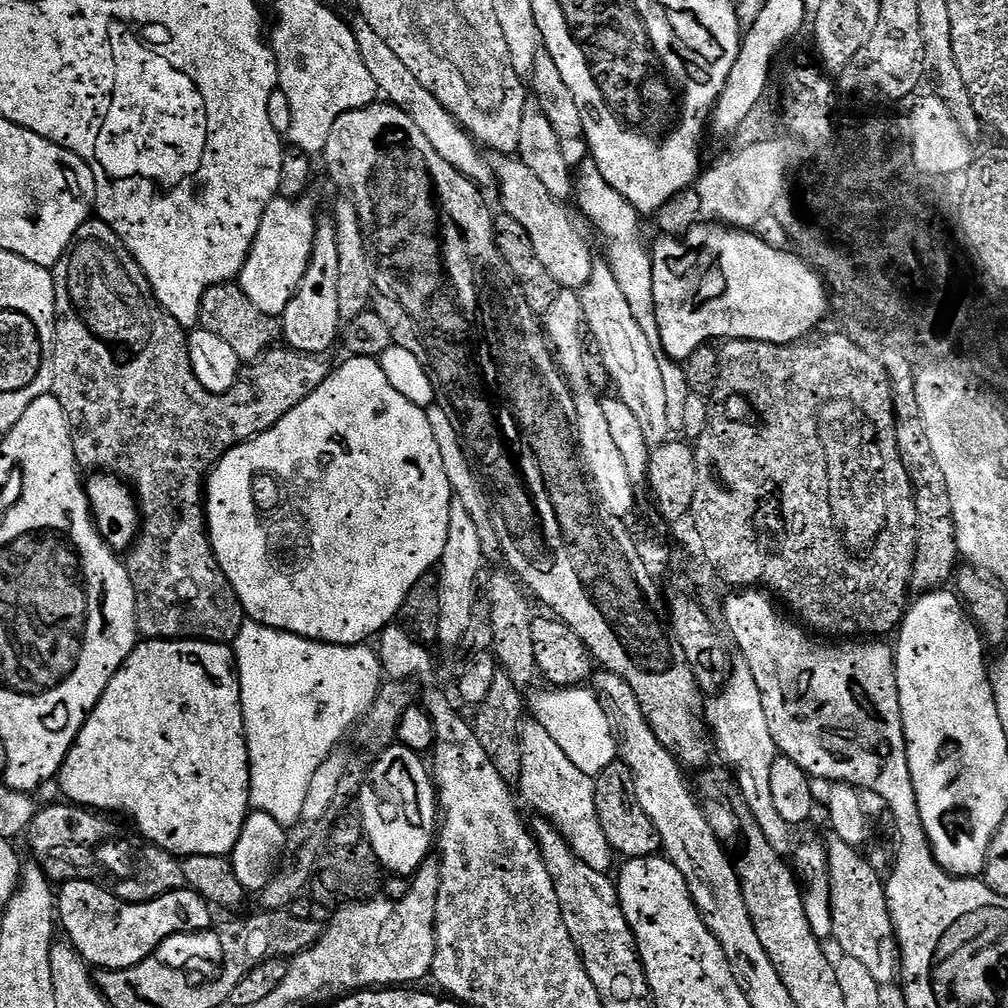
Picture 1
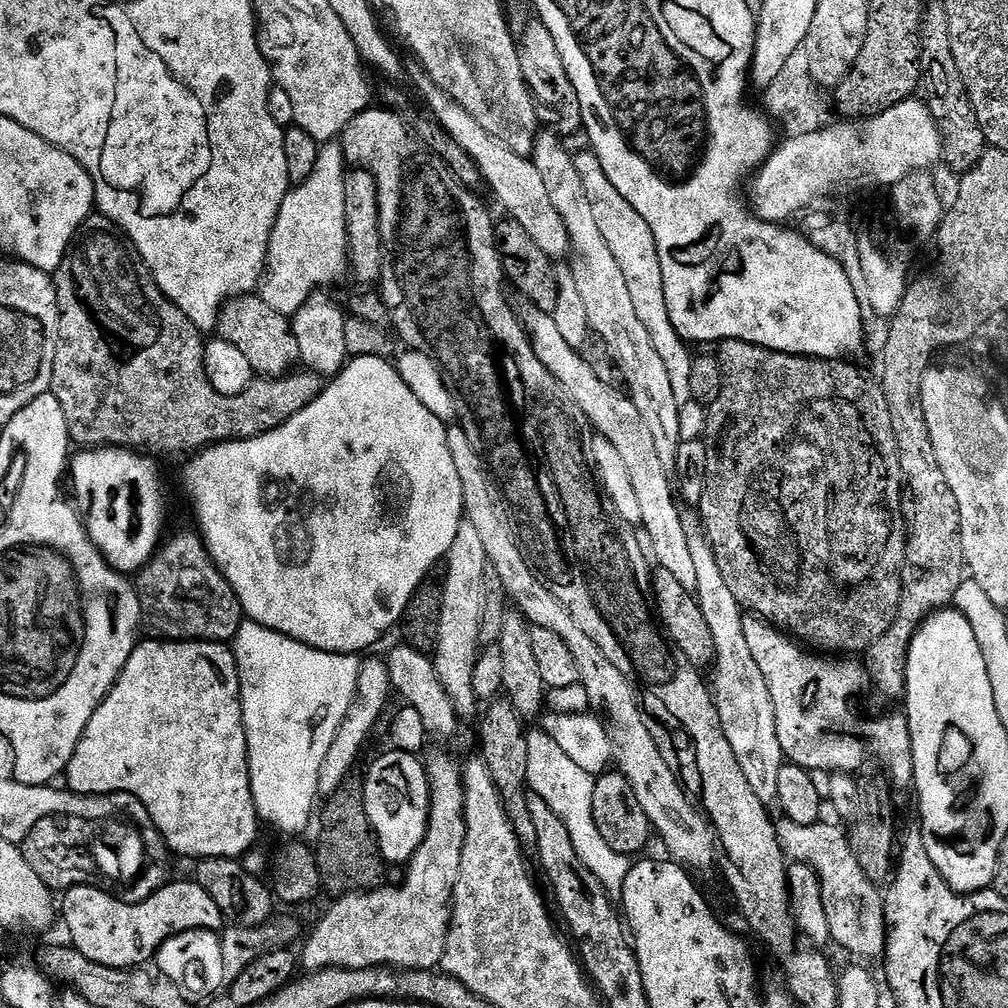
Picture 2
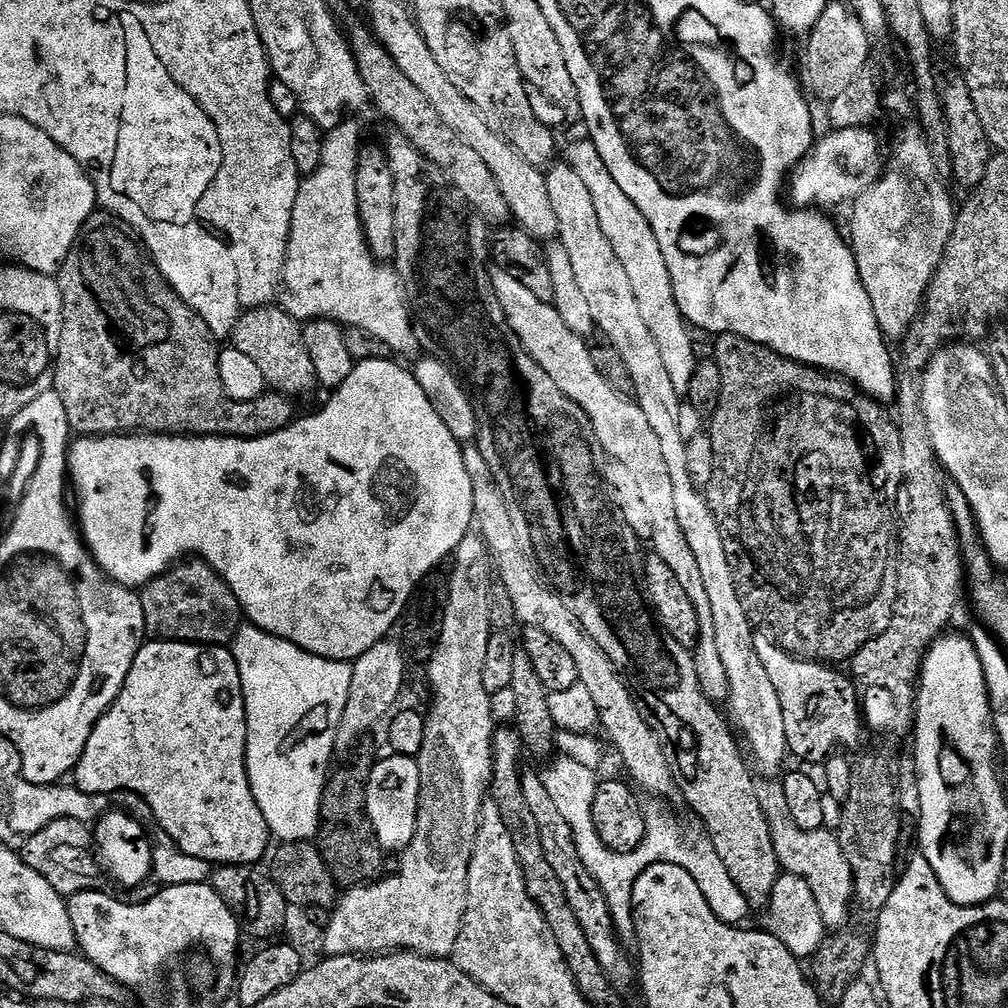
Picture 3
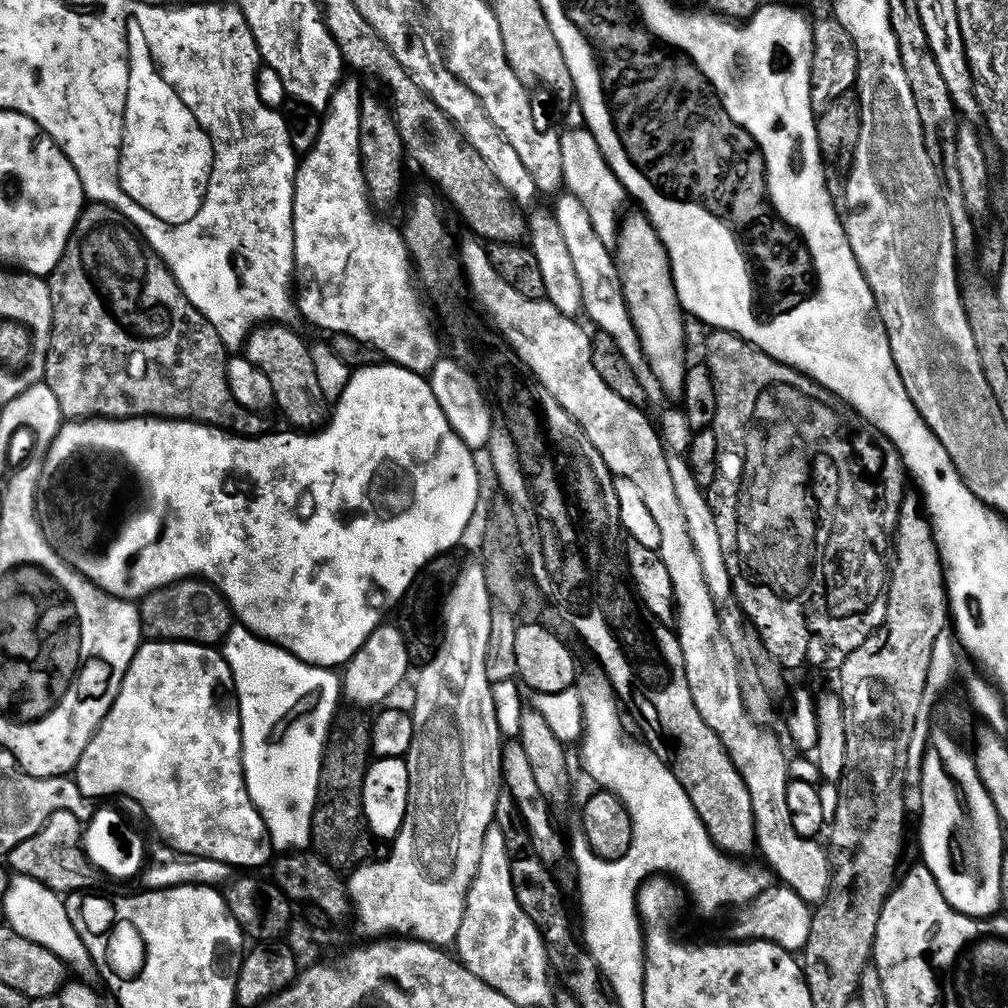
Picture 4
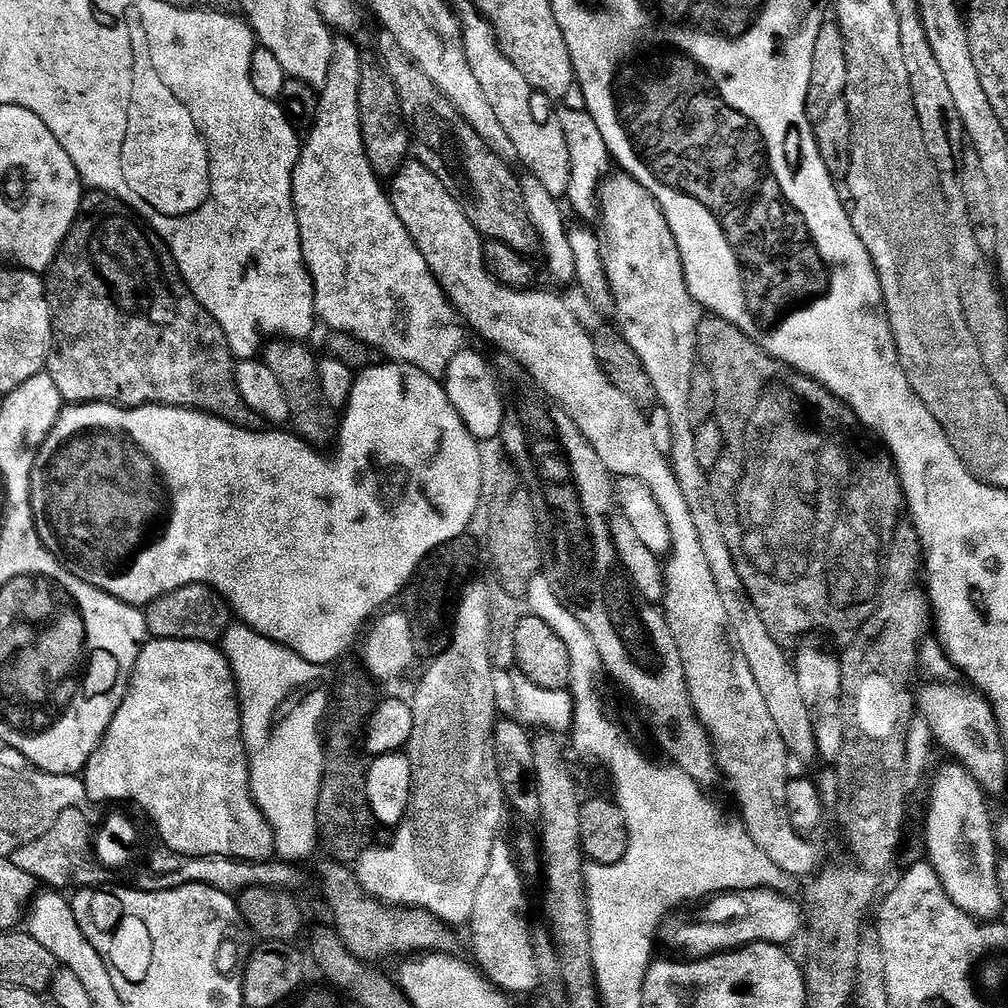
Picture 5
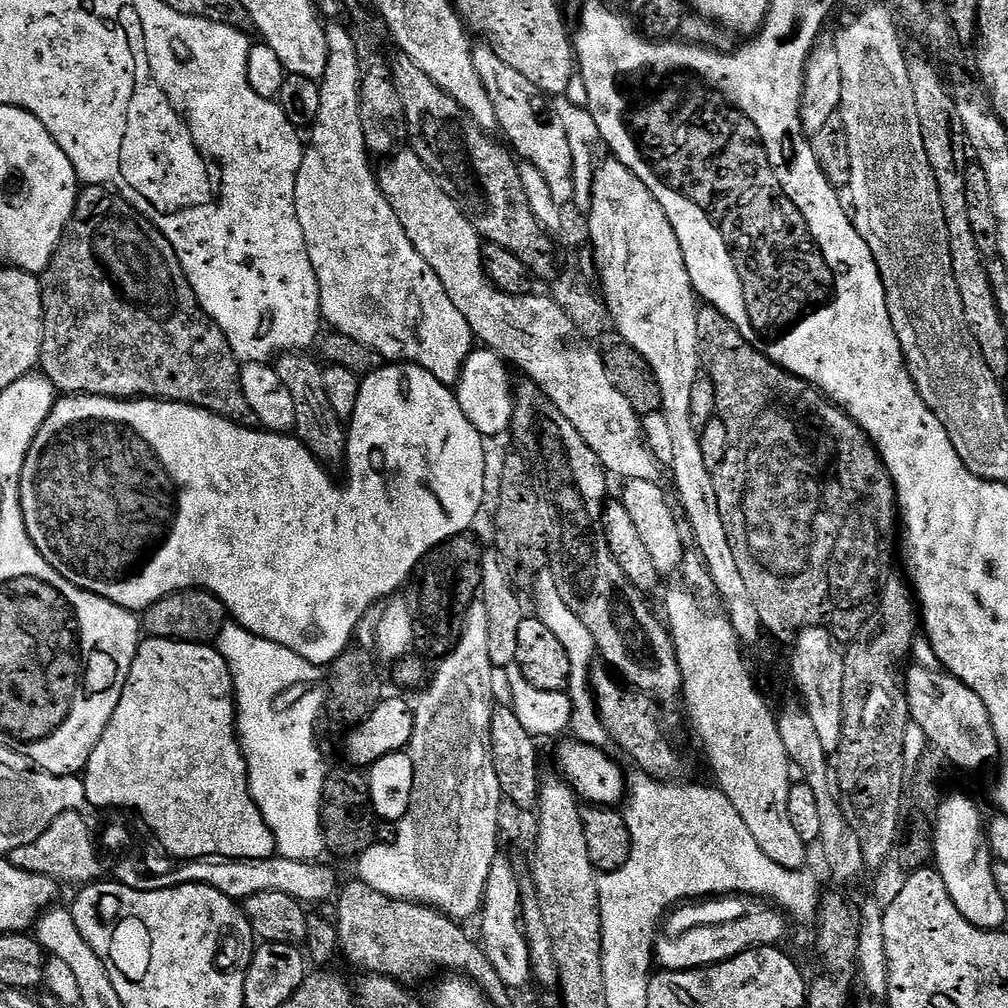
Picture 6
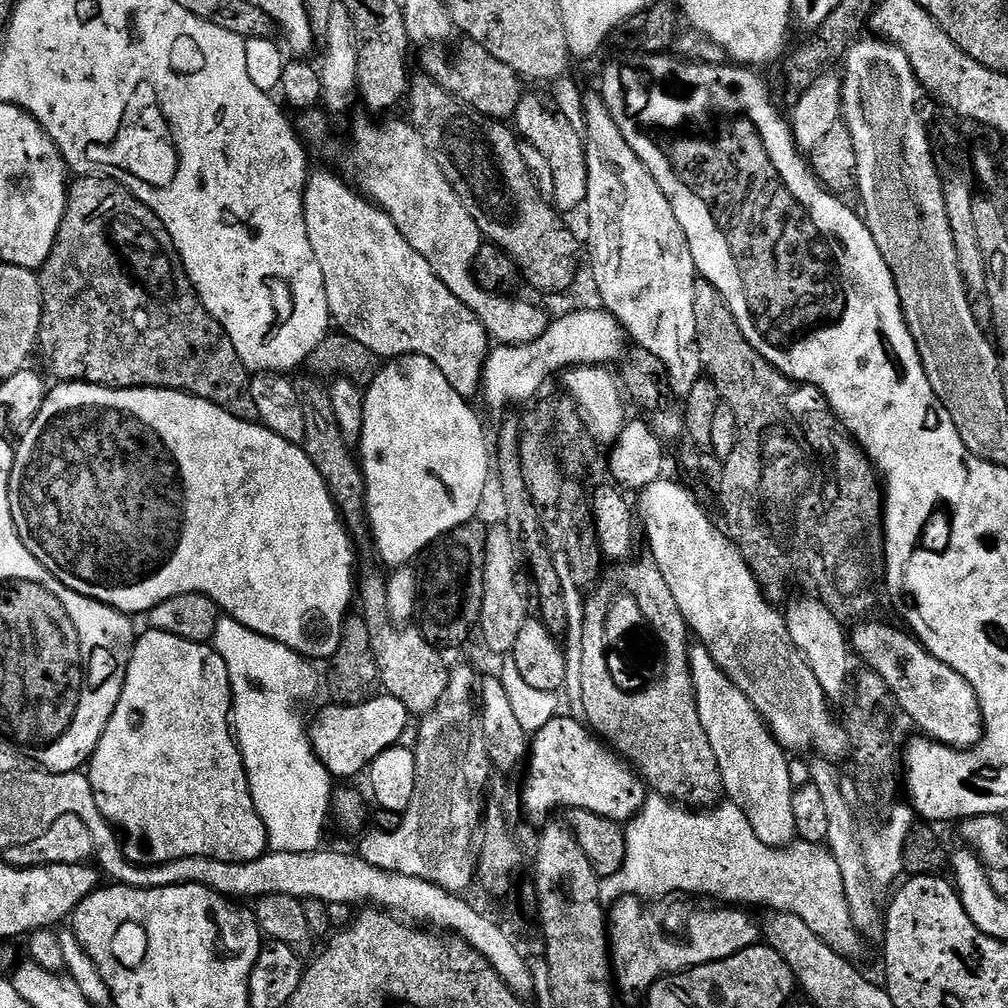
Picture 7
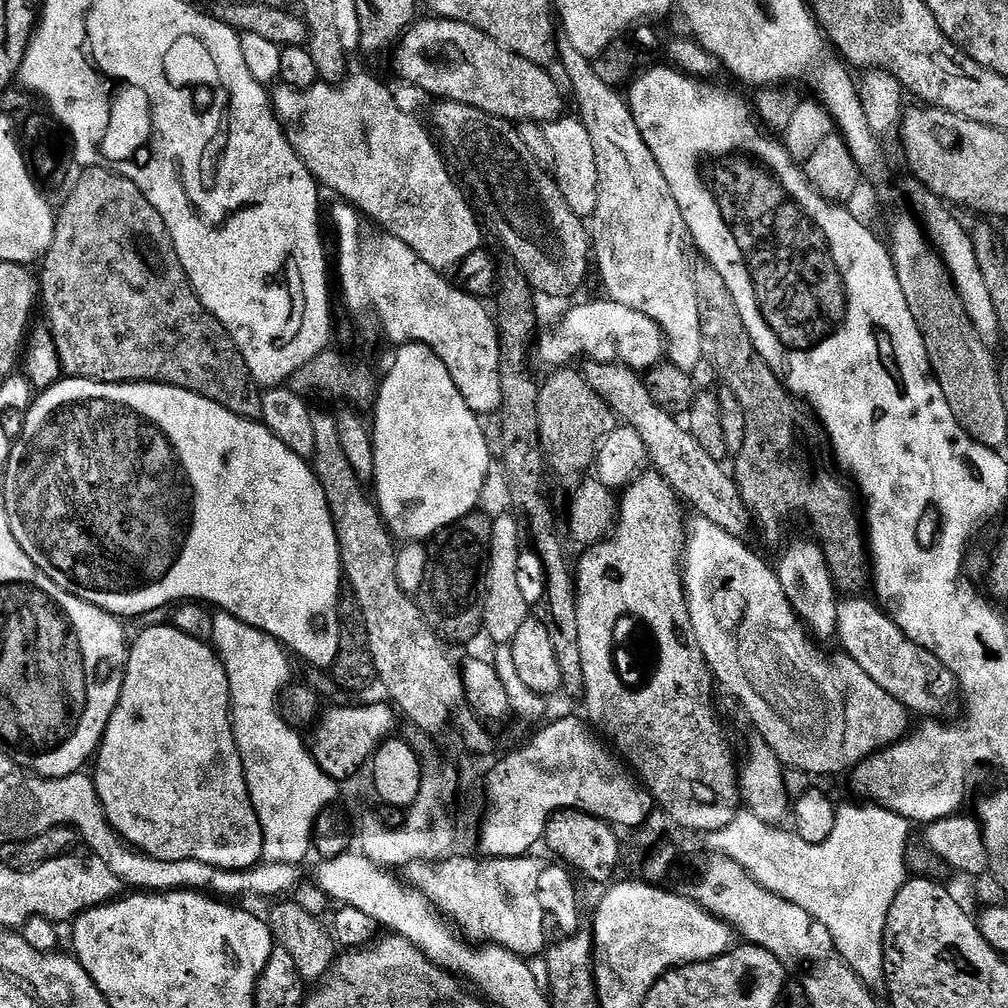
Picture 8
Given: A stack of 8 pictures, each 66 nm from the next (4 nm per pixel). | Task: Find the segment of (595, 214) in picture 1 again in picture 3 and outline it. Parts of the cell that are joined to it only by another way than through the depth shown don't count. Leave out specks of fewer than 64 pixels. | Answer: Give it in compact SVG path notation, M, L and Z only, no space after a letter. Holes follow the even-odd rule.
M581 138L574 141L565 150L563 159L590 190L590 199L594 201L594 211L598 213L602 234L606 234L606 242L610 242L614 254L618 254L618 262L622 262L622 270L626 270L626 278L630 278L630 290L634 292L638 314L642 314L642 322L650 326L650 334L658 346L658 354L662 354L662 362L670 373L670 382L674 382L674 390L681 394L687 393L698 356L692 345L693 333L676 307L672 279L650 222L646 222L642 210L638 210L638 206L634 206L634 202L622 194L622 186L618 186L618 182L614 182L614 174L606 170L606 162L602 162L602 154L598 154L598 146L594 146L592 140Z

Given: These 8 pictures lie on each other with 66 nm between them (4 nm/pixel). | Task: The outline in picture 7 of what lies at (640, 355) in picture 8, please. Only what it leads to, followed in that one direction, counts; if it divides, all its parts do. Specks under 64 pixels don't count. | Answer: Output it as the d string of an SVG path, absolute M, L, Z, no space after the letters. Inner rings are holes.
M584 308L581 312L568 312L549 323L547 330L534 342L519 346L496 346L488 353L484 361L484 379L482 397L500 412L507 406L508 400L516 404L519 400L528 400L544 384L551 372L557 374L573 366L608 366L611 360L619 361L620 336L622 325L608 311L591 312Z

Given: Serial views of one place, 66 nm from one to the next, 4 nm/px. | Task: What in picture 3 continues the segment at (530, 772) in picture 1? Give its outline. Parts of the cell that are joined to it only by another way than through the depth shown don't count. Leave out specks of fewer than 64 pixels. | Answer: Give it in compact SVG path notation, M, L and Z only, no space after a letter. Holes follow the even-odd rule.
M561 755L557 759L546 770L541 771L541 780L572 830L573 841L583 866L590 871L590 876L597 882L602 894L606 895L606 902L610 908L612 907L612 888L620 888L624 896L632 896L633 884L638 874L653 863L650 860L644 860L645 864L636 864L636 856L640 856L640 850L637 847L630 852L612 856L609 848L598 838L593 822L594 794L598 783L595 771L580 766L568 756Z

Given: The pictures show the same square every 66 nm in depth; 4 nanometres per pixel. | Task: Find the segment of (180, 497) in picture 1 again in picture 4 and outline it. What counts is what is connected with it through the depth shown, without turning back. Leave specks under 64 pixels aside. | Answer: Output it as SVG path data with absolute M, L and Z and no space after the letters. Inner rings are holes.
M89 203L80 215L79 222L76 223L76 229L72 232L70 242L66 246L62 262L58 262L58 266L50 277L52 301L56 313L52 319L52 348L48 351L46 383L50 386L50 390L54 390L62 414L72 422L97 418L102 420L139 420L141 418L190 420L193 424L206 424L210 428L219 428L220 431L230 432L234 436L265 435L269 428L264 414L240 405L231 392L227 382L226 349L222 338L218 338L218 330L214 330L214 326L210 326L210 322L195 308L190 298L182 294L174 274L164 265L164 259L153 252L131 227L121 223L120 219L120 211L117 208L112 208L109 204ZM187 578L168 584L149 596L143 597L140 625L149 641L174 640L182 644L219 645L234 627L234 613L228 600L215 584L203 578Z

